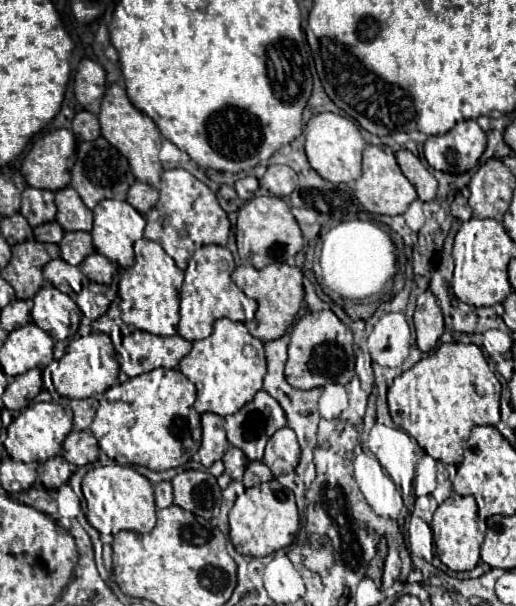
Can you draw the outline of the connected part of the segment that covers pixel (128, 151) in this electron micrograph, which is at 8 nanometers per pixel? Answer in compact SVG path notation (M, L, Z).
M120 85L108 87L98 119L100 119L100 127L102 127L104 139L110 141L110 145L114 145L128 159L134 177L138 181L154 185L158 189L160 175L162 175L162 163L158 159L162 137L160 137L158 127L154 125L154 121L146 113L142 113L140 109L136 109L130 103L130 99L126 95L126 89L122 89Z

